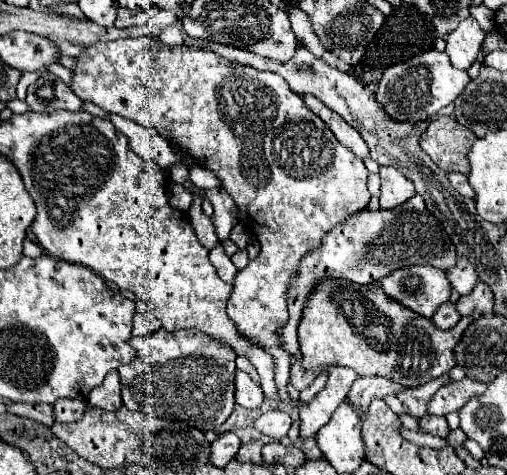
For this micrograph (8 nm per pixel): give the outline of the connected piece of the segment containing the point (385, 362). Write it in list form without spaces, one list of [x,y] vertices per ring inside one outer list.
[[[327,278],[313,288],[313,294],[305,302],[299,322],[301,358],[291,364],[291,384],[297,390],[305,390],[329,366],[347,366],[361,376],[377,374],[401,382],[407,388],[417,388],[455,366],[455,344],[463,340],[463,332],[473,320],[473,316],[465,316],[457,322],[457,328],[445,332],[429,318],[411,312],[411,308],[403,308],[397,300],[383,294],[379,282],[345,288],[335,286]]]

